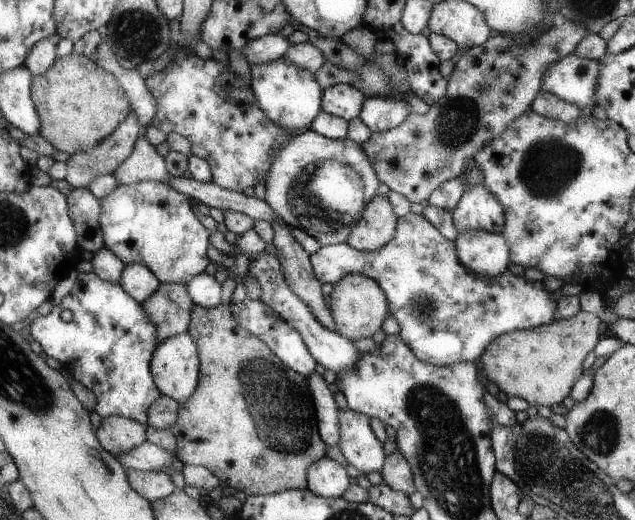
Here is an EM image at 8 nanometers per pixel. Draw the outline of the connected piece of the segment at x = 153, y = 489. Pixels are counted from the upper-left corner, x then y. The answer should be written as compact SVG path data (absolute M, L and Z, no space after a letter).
M128 470L129 484L142 497L149 499L151 502L170 498L172 492L176 491L176 485L164 471L140 471Z

